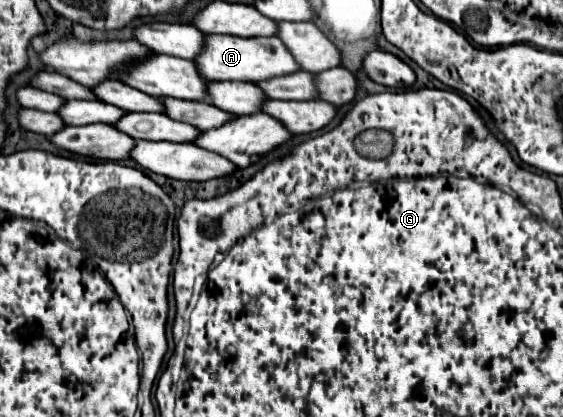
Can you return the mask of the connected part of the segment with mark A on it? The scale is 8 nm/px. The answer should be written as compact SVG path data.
M206 35L202 55L196 57L198 71L208 81L246 81L260 83L268 77L282 77L300 71L300 65L292 61L292 53L284 49L278 37L232 37L232 35Z

